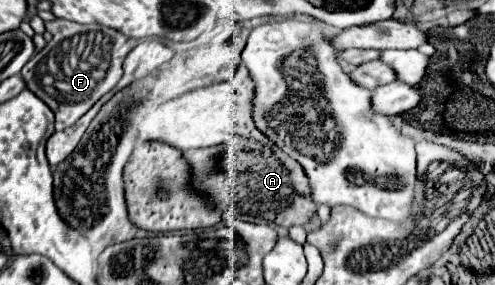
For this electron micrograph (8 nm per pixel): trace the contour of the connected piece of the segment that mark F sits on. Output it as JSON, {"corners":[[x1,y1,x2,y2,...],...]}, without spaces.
{"corners":[[49,20,45,22,45,30,51,32,53,38,43,50,37,50,33,58,29,58,21,70,21,78,25,86,55,112,55,130,65,130,117,84,121,78,121,62,137,40,107,26,83,26,69,20]]}

